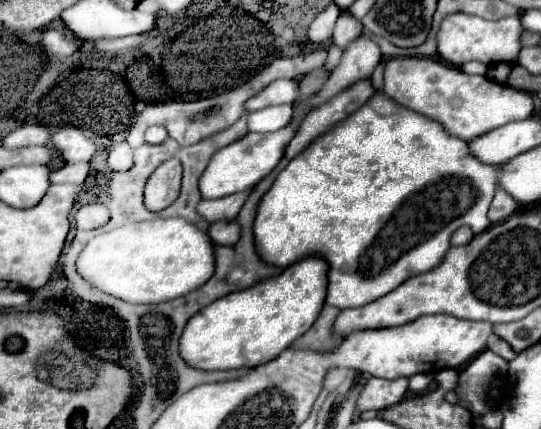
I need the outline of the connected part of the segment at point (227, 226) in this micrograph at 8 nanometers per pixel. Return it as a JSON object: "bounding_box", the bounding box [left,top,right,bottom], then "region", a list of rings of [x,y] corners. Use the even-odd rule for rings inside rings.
{"bounding_box":[208,220,240,246],"region":[[[220,220],[210,224],[208,236],[214,244],[222,244],[222,246],[230,246],[236,244],[240,238],[240,226],[236,224],[236,220]]]}

